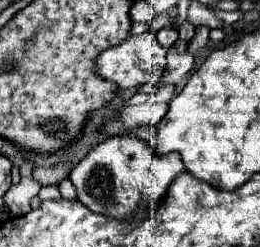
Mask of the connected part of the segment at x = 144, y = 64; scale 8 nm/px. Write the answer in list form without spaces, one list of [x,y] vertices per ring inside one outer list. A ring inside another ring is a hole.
[[[146,31],[142,35],[130,35],[124,43],[120,43],[116,47],[108,47],[106,51],[102,51],[94,59],[94,71],[100,77],[116,83],[120,89],[140,87],[144,83],[154,83],[156,85],[164,69],[166,69],[166,49],[158,43],[158,39],[152,31]]]

